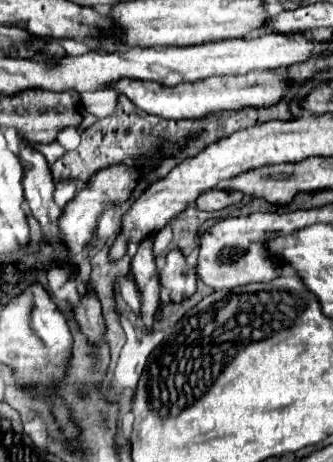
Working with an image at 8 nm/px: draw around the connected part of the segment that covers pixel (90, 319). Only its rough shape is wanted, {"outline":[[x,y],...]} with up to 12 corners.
{"outline":[[88,292],[74,308],[90,340],[104,336],[100,302]]}

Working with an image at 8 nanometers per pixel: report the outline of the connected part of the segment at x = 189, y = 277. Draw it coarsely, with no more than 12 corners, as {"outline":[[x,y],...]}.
{"outline":[[180,248],[166,254],[160,284],[180,302],[196,292],[196,270]]}

